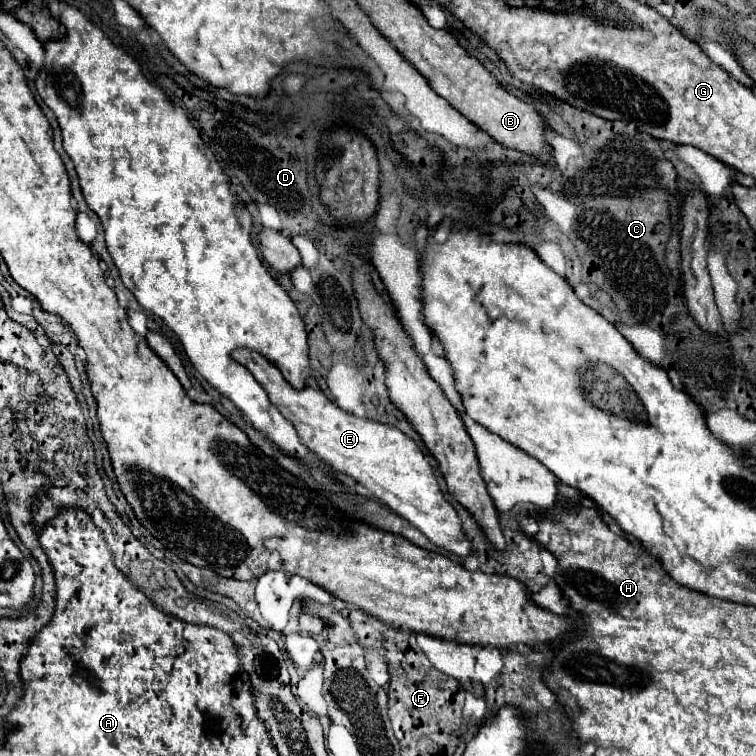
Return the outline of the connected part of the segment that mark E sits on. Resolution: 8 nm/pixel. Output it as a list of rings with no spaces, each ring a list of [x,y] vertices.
[[[237,349],[233,353],[233,359],[243,363],[253,373],[253,377],[267,391],[271,403],[279,409],[279,413],[293,423],[301,443],[319,459],[329,463],[335,471],[345,473],[359,485],[367,487],[371,495],[387,503],[399,517],[407,519],[413,527],[425,533],[437,547],[443,547],[445,551],[459,557],[467,557],[473,553],[471,541],[463,533],[463,525],[455,507],[443,497],[433,467],[411,437],[407,437],[397,427],[383,425],[371,419],[359,419],[339,409],[317,387],[309,385],[303,391],[293,389],[283,379],[281,371],[259,353]]]

